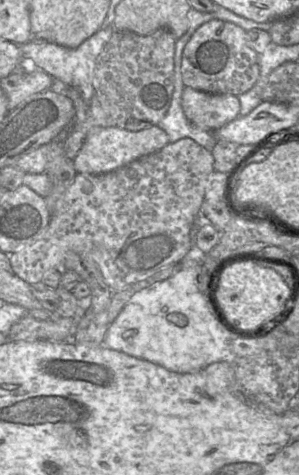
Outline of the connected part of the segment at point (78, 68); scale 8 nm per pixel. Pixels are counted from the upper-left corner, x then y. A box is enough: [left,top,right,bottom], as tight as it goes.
[19,27,114,103]

